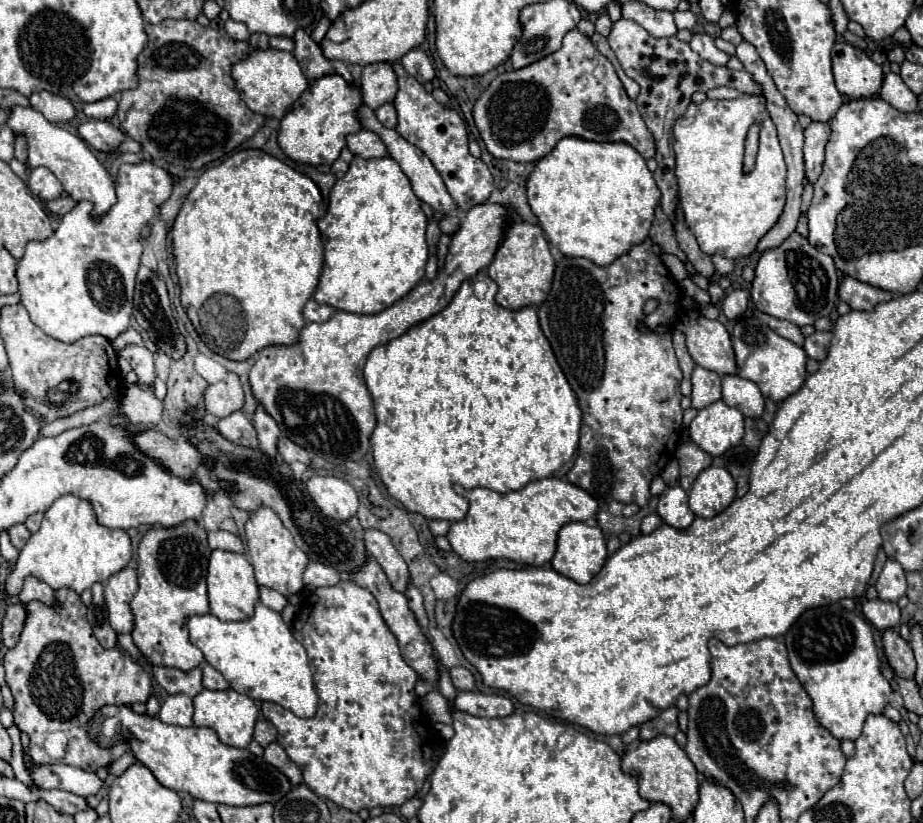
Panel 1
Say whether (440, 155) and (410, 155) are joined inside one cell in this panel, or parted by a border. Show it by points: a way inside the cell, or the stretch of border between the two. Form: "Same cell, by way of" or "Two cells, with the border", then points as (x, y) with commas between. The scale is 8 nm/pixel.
Two cells, with the border (397, 131), (403, 139), (406, 139), (411, 145), (415, 145), (417, 149), (420, 149), (431, 160), (435, 169), (443, 178), (443, 183), (445, 183)

